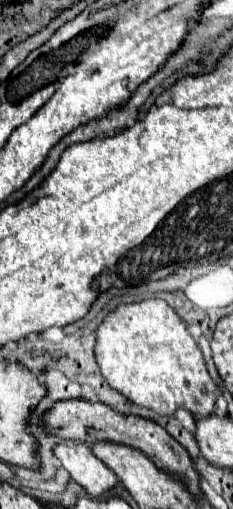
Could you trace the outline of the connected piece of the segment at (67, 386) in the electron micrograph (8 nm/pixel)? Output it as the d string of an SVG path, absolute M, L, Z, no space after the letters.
M47 370L41 376L41 382L47 384L47 396L37 406L37 410L41 410L41 416L45 414L45 410L49 410L49 406L53 406L59 400L81 398L81 386L57 370Z

